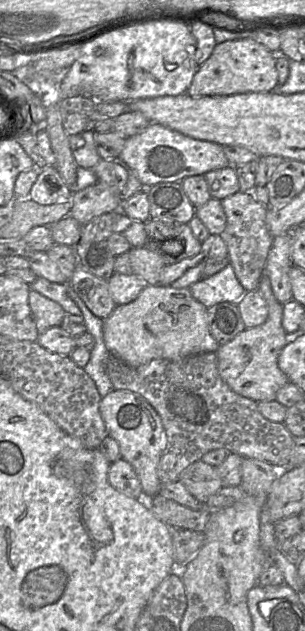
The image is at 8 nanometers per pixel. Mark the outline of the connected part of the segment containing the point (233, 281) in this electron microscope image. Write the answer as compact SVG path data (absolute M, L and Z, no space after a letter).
M231 263L218 273L202 278L189 289L207 309L222 302L238 305L247 292L237 279Z

